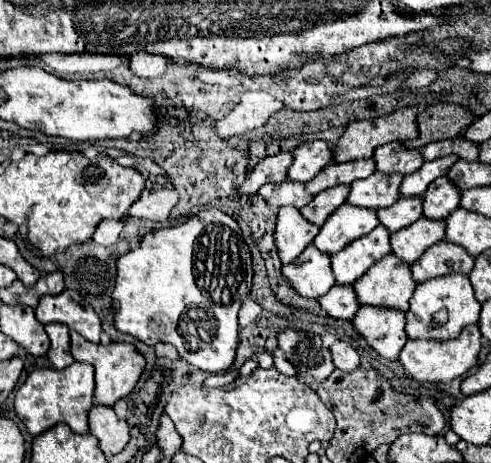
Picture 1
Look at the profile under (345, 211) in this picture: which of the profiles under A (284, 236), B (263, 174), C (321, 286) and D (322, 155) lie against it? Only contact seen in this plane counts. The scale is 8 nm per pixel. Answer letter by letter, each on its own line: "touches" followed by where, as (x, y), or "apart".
A: touches (316, 234)
B: apart
C: touches (320, 251)
D: apart

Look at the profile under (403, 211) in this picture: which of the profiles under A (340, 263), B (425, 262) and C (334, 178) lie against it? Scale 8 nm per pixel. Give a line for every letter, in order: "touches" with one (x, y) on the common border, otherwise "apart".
A: touches (385, 228)
B: apart
C: apart

